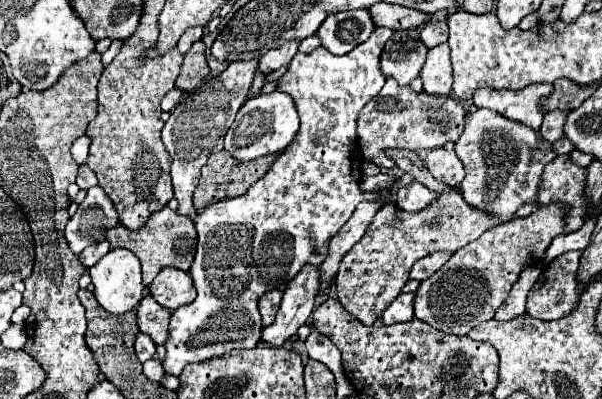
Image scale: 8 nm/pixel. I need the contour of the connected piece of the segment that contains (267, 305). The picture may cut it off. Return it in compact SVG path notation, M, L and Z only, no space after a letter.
M276 289L276 291L266 293L266 295L258 301L258 305L260 305L260 315L262 315L262 325L264 325L264 327L268 327L268 325L274 323L276 311L278 311L278 307L280 307L280 299L282 299L282 291Z

